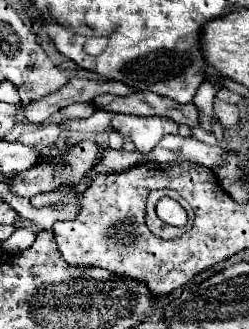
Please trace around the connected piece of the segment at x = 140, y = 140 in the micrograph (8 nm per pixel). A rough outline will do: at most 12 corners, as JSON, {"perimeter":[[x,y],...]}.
{"perimeter":[[116,113],[112,127],[140,153],[178,133],[166,117]]}

